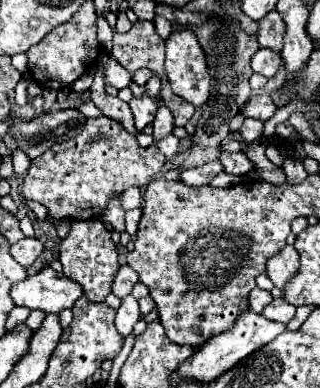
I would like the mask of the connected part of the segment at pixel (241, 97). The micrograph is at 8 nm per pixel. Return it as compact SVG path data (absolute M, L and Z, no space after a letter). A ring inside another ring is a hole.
M226 17L226 21L208 21L200 27L190 27L204 53L208 59L208 67L210 67L210 77L212 77L212 89L210 89L210 99L204 107L202 117L198 119L196 131L192 135L192 143L200 145L200 147L218 147L222 145L224 137L230 133L228 125L230 119L236 117L242 109L242 105L246 105L248 97L250 97L250 59L252 55L258 51L258 41L252 39L250 35L246 35L242 29L238 29L238 23L234 23L234 19Z

